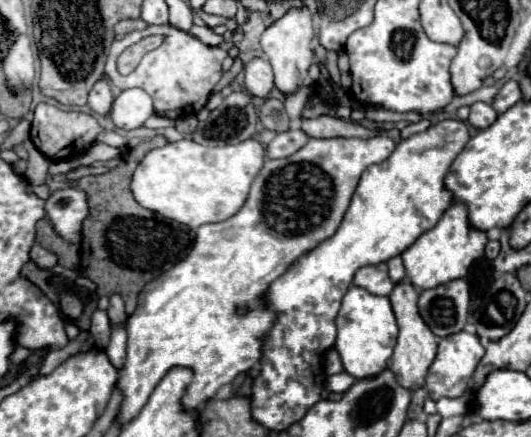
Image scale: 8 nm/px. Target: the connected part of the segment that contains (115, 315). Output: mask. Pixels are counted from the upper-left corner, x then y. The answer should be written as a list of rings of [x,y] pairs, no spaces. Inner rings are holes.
[[[111,295],[109,297],[107,313],[109,313],[111,323],[125,323],[127,321],[127,313],[125,313],[125,305],[123,305],[121,295]]]

